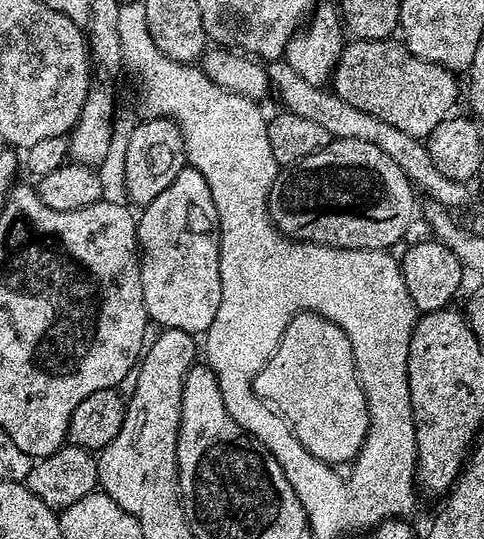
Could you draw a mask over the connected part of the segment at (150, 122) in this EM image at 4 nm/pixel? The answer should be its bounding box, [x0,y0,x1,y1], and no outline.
[124,116,186,208]

